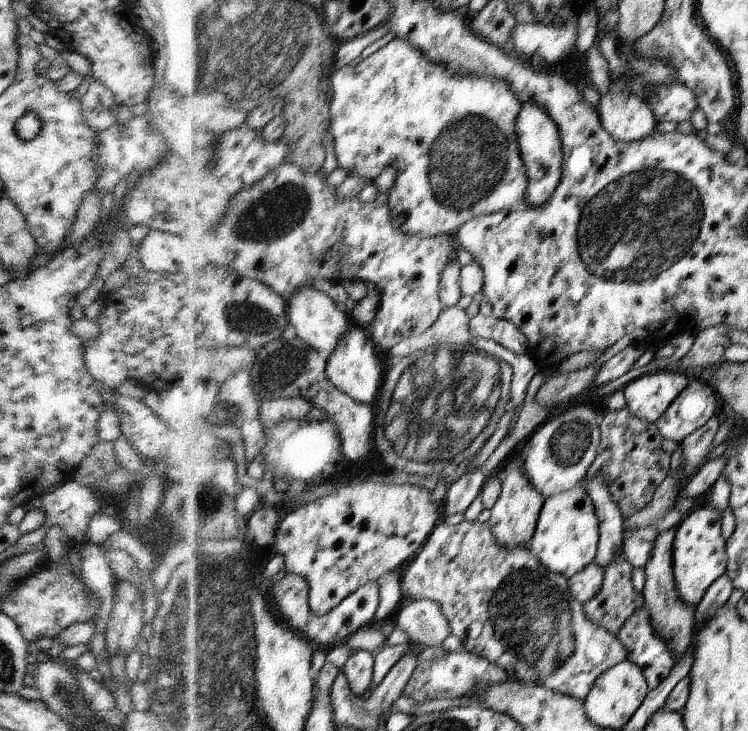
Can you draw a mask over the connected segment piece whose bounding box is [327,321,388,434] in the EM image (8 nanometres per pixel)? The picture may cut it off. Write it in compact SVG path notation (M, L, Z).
M352 322L349 332L345 334L345 340L338 345L327 364L329 377L332 382L339 386L343 391L351 394L358 401L370 403L374 406L374 434L378 434L378 412L380 412L380 400L382 400L382 388L386 386L387 363L380 360L376 354L377 343L368 336L368 332L360 324Z

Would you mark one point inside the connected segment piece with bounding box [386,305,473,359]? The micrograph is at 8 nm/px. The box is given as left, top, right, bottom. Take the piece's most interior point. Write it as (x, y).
(452, 325)

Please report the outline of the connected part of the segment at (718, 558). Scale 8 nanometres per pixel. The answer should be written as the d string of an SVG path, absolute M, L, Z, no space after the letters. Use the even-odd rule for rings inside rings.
M704 505L693 510L678 523L673 540L673 575L680 598L691 607L704 598L708 587L722 574L728 572L728 551L720 532L720 510Z

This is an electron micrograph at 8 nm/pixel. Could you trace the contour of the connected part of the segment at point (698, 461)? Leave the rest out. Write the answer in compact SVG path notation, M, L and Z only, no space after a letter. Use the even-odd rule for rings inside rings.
M714 415L703 427L694 431L689 437L686 437L682 441L684 445L682 458L684 465L683 471L685 477L687 477L687 481L690 480L688 474L690 474L696 466L702 466L704 457L708 452L708 447L712 444L719 425L720 422L717 416Z

